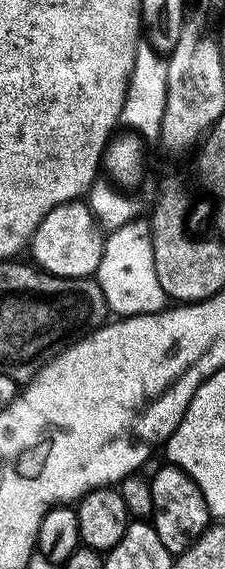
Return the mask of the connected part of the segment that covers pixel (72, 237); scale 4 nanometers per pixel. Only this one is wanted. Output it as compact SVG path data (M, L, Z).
M78 199L63 203L47 214L43 223L39 223L39 227L33 232L32 249L33 255L38 261L36 261L36 264L44 272L54 273L56 277L93 277L105 250L105 237L103 236L102 226L97 217L94 216L93 210L84 200Z

